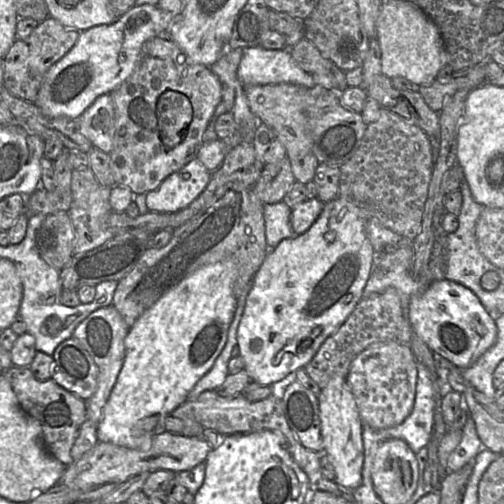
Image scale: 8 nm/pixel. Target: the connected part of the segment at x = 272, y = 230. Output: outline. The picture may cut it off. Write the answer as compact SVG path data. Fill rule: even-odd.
M283 201L264 204L265 237L270 249L296 235L291 226L291 212L292 209Z

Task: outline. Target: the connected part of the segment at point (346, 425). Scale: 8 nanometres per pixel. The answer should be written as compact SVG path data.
M334 377L321 388L318 399L324 454L334 465L335 482L347 490L354 490L363 482L363 467L366 459L362 438L364 423L354 396L345 378Z

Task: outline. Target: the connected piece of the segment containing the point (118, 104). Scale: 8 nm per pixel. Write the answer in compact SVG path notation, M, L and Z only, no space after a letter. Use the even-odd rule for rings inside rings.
M157 36L143 46L143 57L134 72L112 93L115 108L115 134L110 154L111 167L116 186L126 186L134 194L148 193L157 189L172 173L191 161L204 142L204 133L214 119L214 113L222 101L222 85L209 67L193 62L181 48L167 36ZM166 91L177 91L186 95L193 108L193 117L184 140L173 148L167 147L160 136L156 106L159 97Z

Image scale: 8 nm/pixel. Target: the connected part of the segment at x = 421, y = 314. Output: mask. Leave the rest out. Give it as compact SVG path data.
M446 278L432 280L420 294L410 300L408 317L414 336L420 338L431 351L459 368L473 364L493 346L497 337L495 319L477 295L469 288Z

